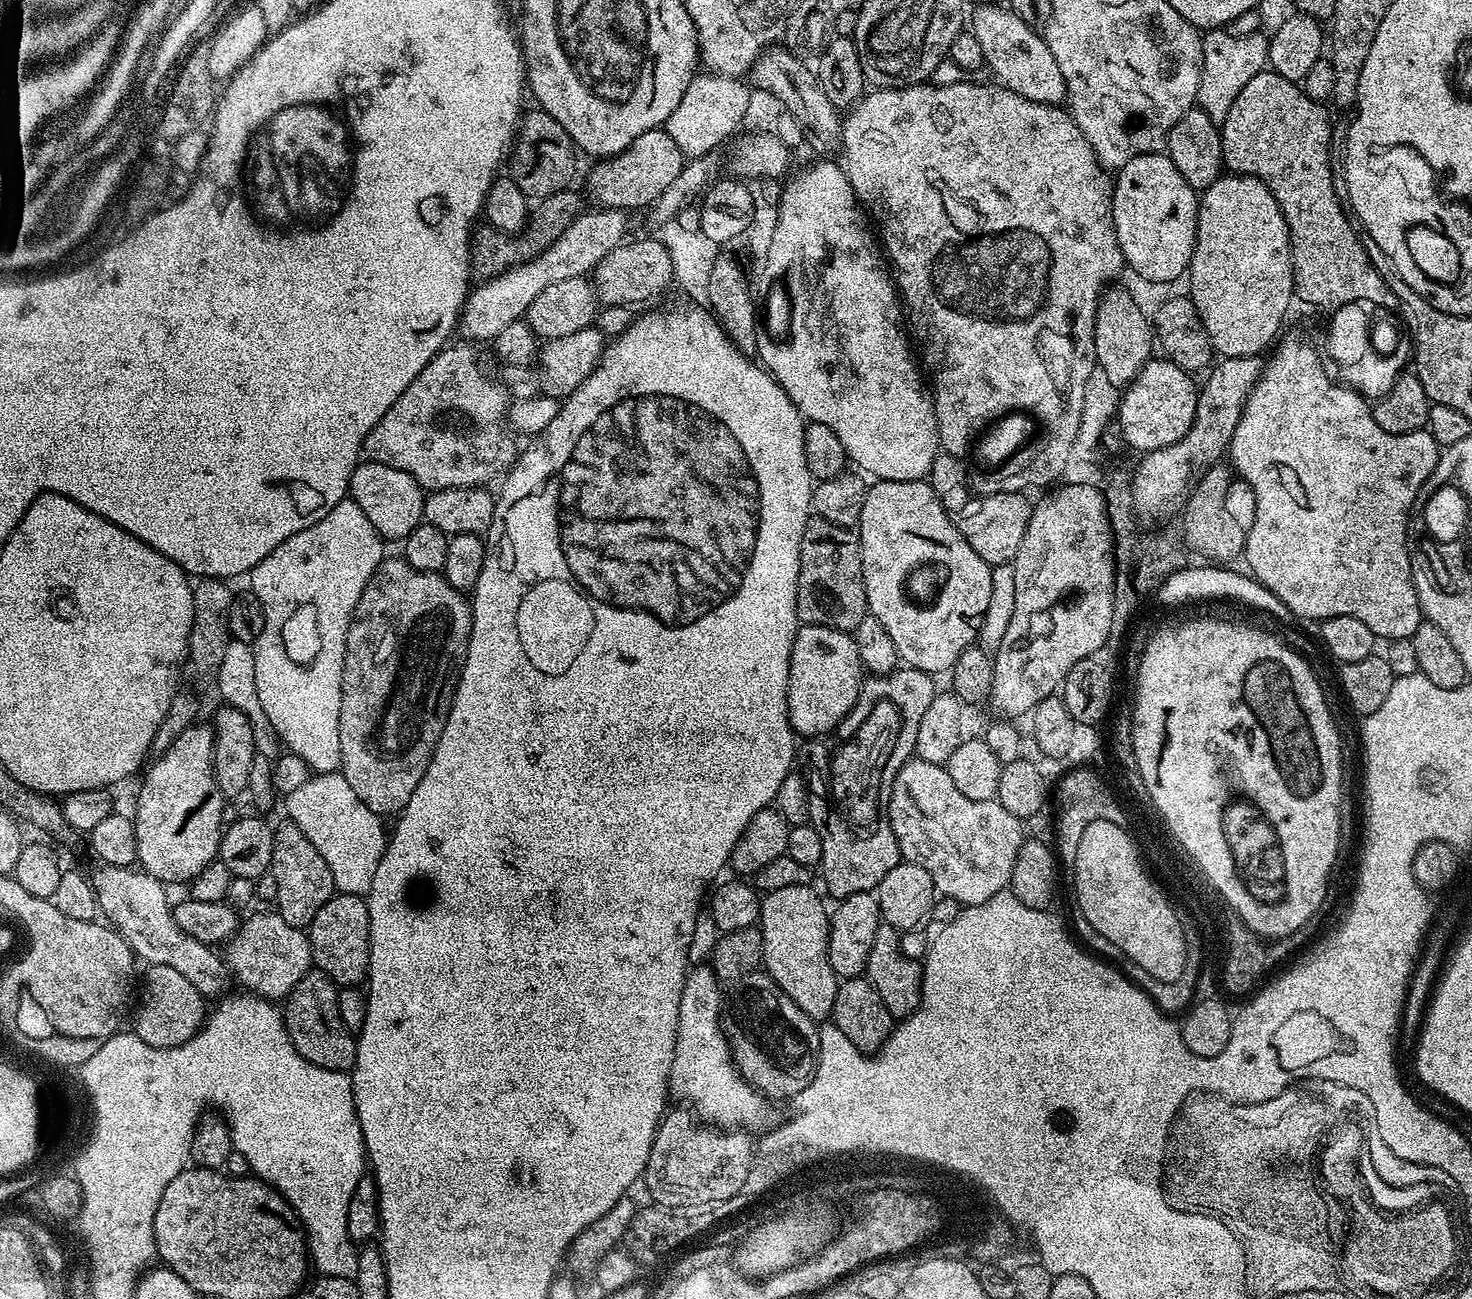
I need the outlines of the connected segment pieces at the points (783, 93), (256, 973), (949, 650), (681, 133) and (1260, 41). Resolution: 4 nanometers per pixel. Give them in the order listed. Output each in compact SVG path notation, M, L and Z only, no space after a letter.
M784 46L765 48L764 53L752 64L750 80L755 87L762 91L768 91L773 101L784 103L783 111L791 116L797 125L799 123L808 131L812 139L812 148L820 154L839 153L841 113L826 98L826 93L816 78L816 73L811 67L803 64L804 60Z
M275 910L256 912L245 924L243 921L227 948L232 955L230 968L235 979L237 976L249 993L273 1002L287 998L296 983L313 967L312 951L305 929L290 926L290 922L283 920Z
M927 479L923 480L876 480L869 487L866 494L866 502L862 502L862 518L858 525L858 535L860 544L866 544L866 530L880 530L880 570L874 570L874 580L870 580L870 562L862 562L862 578L866 586L866 598L868 599L869 613L878 618L878 622L882 622L882 626L886 626L886 634L890 634L894 646L898 650L901 661L907 667L917 668L929 674L937 674L936 672L947 673L954 666L954 662L958 662L958 654L962 654L962 650L969 648L978 636L978 621L983 617L986 606L990 606L990 582L992 581L991 564L987 564L982 558L975 553L975 550L966 542L966 538L958 530L958 526L946 509L943 508L942 502L935 494L931 483Z
M709 72L698 74L692 78L691 84L687 87L677 109L674 110L664 125L665 131L670 134L670 138L677 143L678 148L682 150L686 158L699 158L713 153L716 146L720 145L738 128L741 129L751 96L751 89L748 86L746 88L743 84L744 82L737 77L719 76Z
M1209 29L1203 33L1201 40L1203 64L1196 95L1197 105L1210 115L1212 121L1221 124L1239 91L1258 73L1265 71L1268 62L1269 37L1259 32L1246 35L1245 38L1237 38L1229 34L1227 29Z

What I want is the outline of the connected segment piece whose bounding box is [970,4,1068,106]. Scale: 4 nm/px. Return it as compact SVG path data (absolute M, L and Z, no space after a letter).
M984 4L975 10L973 16L971 13L970 31L982 48L985 65L989 70L991 68L995 75L993 77L1003 87L1043 104L1058 106L1067 99L1065 79L1058 69L1054 54L1050 53L1048 43L1033 25L1024 22L1016 12L1002 4Z

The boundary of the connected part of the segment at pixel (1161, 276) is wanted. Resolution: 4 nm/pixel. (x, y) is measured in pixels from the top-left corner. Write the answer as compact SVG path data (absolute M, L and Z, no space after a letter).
M1151 152L1150 154L1142 154L1138 158L1130 158L1130 162L1126 162L1118 169L1114 176L1114 187L1112 190L1112 217L1114 218L1114 230L1118 234L1118 246L1124 255L1124 263L1129 269L1133 268L1138 275L1144 280L1153 280L1156 284L1168 284L1171 280L1176 280L1185 275L1188 271L1188 264L1192 261L1192 251L1196 245L1196 210L1198 207L1197 189L1191 188L1186 182L1186 178L1182 178L1182 174L1178 174L1178 166L1174 166L1174 162L1170 162L1170 158L1164 152Z

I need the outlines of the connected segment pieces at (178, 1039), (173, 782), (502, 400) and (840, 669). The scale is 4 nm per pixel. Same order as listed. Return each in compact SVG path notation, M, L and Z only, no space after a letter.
M153 964L146 971L133 1029L136 1036L155 1048L181 1045L193 1036L206 1019L205 997L178 970Z
M203 722L192 724L178 738L174 738L174 746L166 750L166 754L155 757L147 765L143 773L144 781L140 784L140 793L136 796L136 837L138 838L138 854L136 855L139 867L149 875L165 885L191 882L207 864L217 859L220 850L222 835L222 810L226 803L218 782L216 771L212 765L212 751L214 750L215 731L208 728Z
M459 343L445 346L436 353L422 374L402 390L402 398L382 414L374 430L370 430L364 439L362 456L365 461L406 470L406 474L413 476L425 493L491 485L496 475L499 477L512 467L518 455L517 437L510 431L510 395L507 389L493 373L491 376L480 365L480 356L472 349L475 347L471 343Z
M813 624L797 627L788 679L788 717L797 737L826 736L839 726L860 693L860 672L862 665L853 633Z

